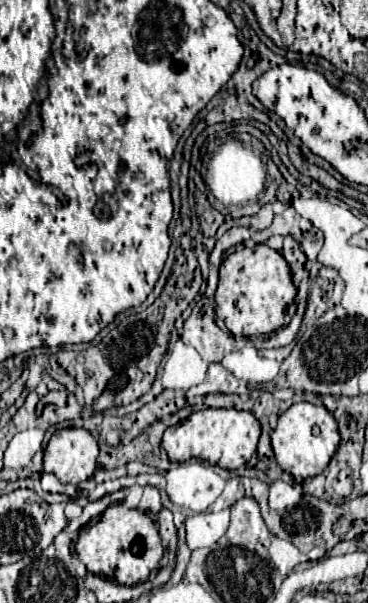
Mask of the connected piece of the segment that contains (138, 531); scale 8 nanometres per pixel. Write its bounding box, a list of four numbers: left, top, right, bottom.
[74,503,164,585]

